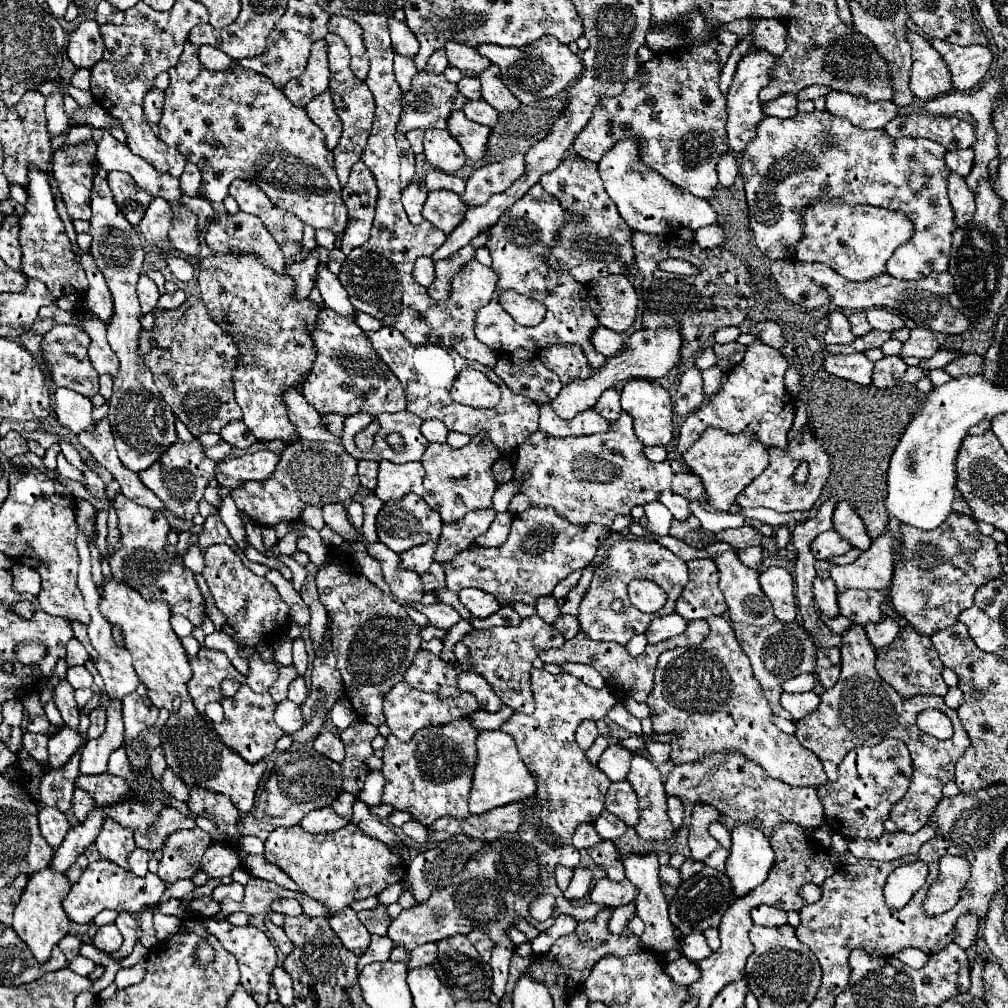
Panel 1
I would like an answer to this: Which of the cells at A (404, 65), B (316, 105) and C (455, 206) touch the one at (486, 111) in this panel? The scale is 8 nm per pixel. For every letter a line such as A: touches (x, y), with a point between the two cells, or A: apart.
A: apart
B: apart
C: apart

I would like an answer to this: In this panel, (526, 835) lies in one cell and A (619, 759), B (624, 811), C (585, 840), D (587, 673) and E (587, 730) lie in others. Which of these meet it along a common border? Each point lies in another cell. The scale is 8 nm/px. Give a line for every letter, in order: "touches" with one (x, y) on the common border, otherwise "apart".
A: touches (604, 773)
B: touches (605, 795)
C: touches (574, 831)
D: touches (584, 682)
E: touches (576, 731)

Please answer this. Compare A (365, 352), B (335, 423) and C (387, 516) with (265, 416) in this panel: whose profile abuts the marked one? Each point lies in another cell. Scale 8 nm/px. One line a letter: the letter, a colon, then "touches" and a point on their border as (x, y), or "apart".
A: touches (312, 340)
B: apart
C: apart

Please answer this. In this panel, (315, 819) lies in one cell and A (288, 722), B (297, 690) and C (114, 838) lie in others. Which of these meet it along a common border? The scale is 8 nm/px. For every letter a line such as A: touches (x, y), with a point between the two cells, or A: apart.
A: apart
B: apart
C: apart

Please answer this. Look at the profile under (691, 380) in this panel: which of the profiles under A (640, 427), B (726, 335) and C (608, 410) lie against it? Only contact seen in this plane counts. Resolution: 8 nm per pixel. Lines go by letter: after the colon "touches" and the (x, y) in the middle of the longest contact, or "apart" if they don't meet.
A: touches (673, 403)
B: apart
C: apart

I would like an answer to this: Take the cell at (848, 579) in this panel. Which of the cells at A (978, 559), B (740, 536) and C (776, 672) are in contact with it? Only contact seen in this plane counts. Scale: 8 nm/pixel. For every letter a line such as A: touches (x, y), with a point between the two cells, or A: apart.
A: touches (894, 555)
B: apart
C: apart

